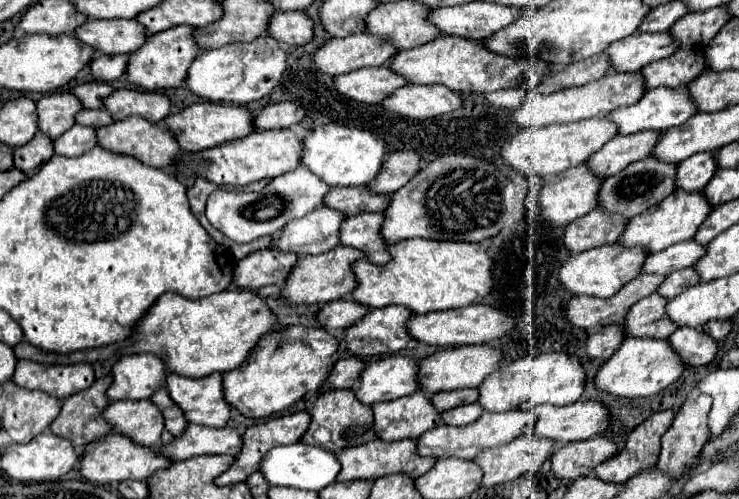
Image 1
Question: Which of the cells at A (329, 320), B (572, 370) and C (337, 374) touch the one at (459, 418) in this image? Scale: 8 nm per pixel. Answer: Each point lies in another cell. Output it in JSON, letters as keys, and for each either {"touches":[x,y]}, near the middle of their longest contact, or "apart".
{"A":"apart","B":{"touches":[480,406]},"C":"apart"}

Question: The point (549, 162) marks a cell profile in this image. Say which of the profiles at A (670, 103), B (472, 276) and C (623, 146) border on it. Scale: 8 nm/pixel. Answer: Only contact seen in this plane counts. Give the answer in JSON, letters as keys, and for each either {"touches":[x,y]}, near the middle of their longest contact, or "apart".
{"A":{"touches":[612,123]},"B":"apart","C":{"touches":[599,149]}}

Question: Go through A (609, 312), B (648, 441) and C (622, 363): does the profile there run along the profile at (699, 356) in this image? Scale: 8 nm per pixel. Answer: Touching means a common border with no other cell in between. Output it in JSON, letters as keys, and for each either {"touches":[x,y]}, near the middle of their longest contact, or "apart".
{"A":"apart","B":"apart","C":{"touches":[676,353]}}

